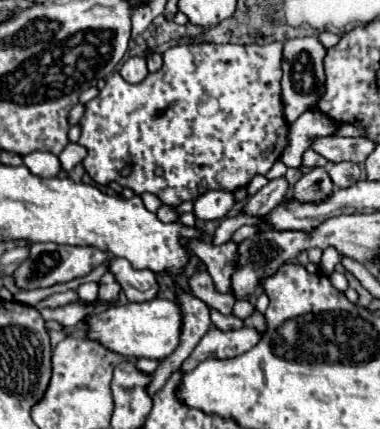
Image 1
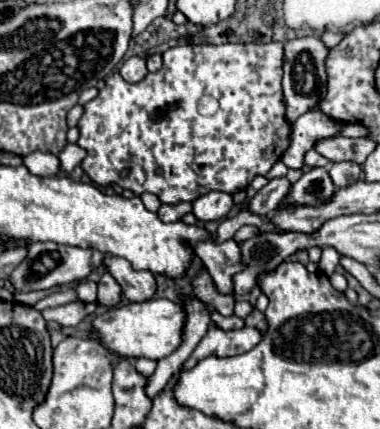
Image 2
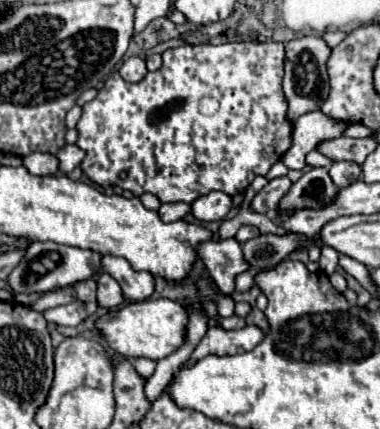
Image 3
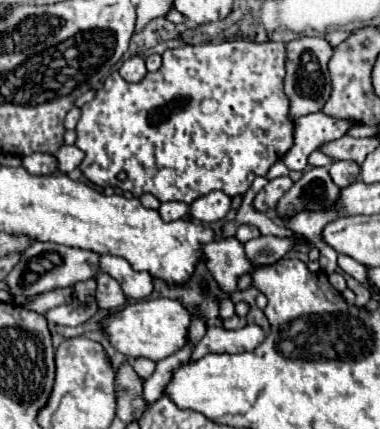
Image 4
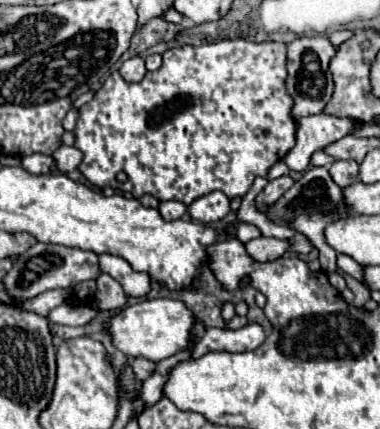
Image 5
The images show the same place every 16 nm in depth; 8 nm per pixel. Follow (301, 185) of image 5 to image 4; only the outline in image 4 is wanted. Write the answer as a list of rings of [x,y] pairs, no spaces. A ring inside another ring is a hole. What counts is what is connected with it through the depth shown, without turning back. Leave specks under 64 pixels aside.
[[[312,168],[278,200],[270,210],[270,218],[276,222],[290,220],[292,216],[308,210],[330,210],[340,202],[340,188],[332,182],[326,168]]]

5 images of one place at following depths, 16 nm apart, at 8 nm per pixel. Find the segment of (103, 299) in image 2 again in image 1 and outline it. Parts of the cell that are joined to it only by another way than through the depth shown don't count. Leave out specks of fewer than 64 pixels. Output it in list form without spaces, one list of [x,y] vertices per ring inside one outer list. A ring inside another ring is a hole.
[[[106,272],[98,283],[98,301],[112,306],[118,302],[118,294],[120,294],[120,284],[116,282],[116,278]]]

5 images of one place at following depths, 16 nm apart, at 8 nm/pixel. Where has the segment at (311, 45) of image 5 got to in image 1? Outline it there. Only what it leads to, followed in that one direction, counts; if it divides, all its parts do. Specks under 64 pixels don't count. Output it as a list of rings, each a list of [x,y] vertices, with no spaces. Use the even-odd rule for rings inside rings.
[[[306,36],[306,38],[294,38],[284,42],[284,62],[282,62],[282,98],[286,104],[284,116],[292,124],[300,114],[306,110],[316,108],[316,100],[324,96],[324,56],[326,56],[326,46],[316,38],[316,36]]]

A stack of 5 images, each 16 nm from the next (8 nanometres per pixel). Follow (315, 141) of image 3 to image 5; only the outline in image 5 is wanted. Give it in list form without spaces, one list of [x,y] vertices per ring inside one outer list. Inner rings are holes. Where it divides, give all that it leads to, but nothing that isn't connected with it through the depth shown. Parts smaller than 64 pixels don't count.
[[[306,116],[298,120],[296,132],[296,146],[286,154],[284,162],[290,170],[304,172],[310,166],[310,158],[314,152],[334,144],[336,140],[352,134],[354,130],[362,128],[364,124],[352,118],[338,118],[338,116]]]

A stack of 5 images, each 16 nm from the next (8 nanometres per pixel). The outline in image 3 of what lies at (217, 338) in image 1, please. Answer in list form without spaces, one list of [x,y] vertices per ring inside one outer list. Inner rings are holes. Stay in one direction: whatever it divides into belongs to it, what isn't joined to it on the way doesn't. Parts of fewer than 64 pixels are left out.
[[[244,326],[240,330],[208,328],[206,336],[194,348],[188,364],[208,356],[208,354],[240,354],[256,348],[264,340],[264,332],[258,326]]]

